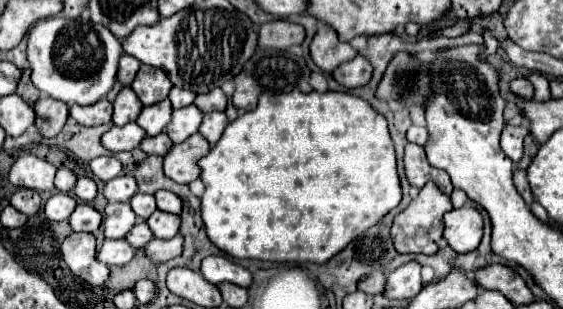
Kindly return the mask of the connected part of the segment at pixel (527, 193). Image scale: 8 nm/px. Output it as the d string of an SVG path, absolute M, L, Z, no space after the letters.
M525 170L515 172L515 186L517 186L517 192L523 196L525 204L533 202L533 194L531 194L531 188L529 188L529 182L527 182L527 176L525 176Z

